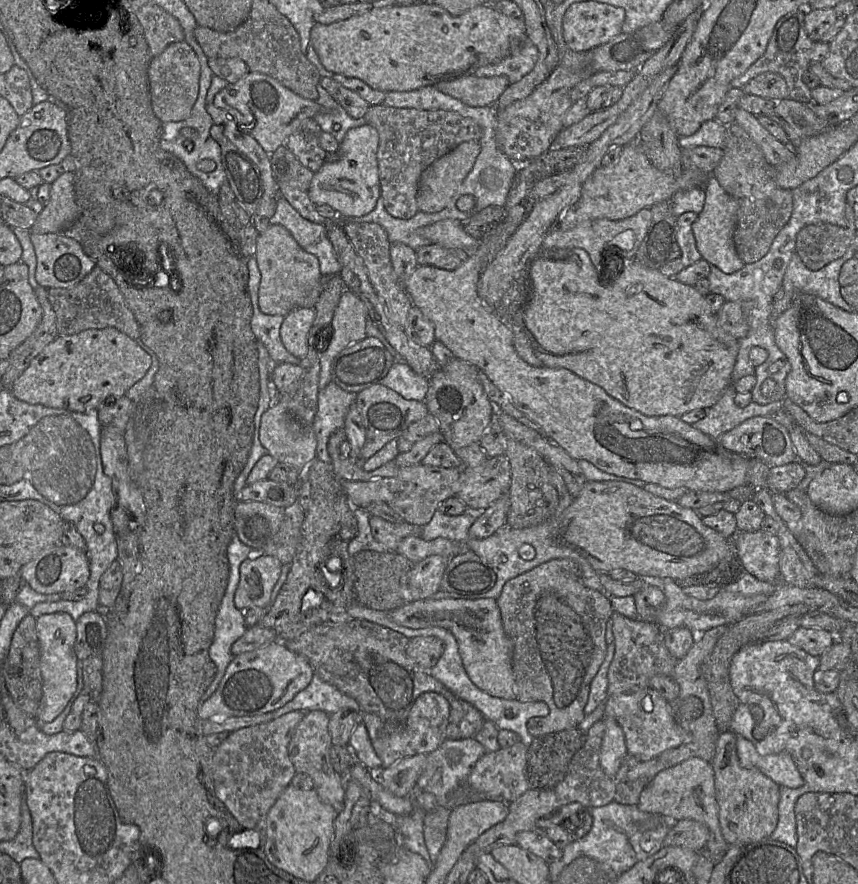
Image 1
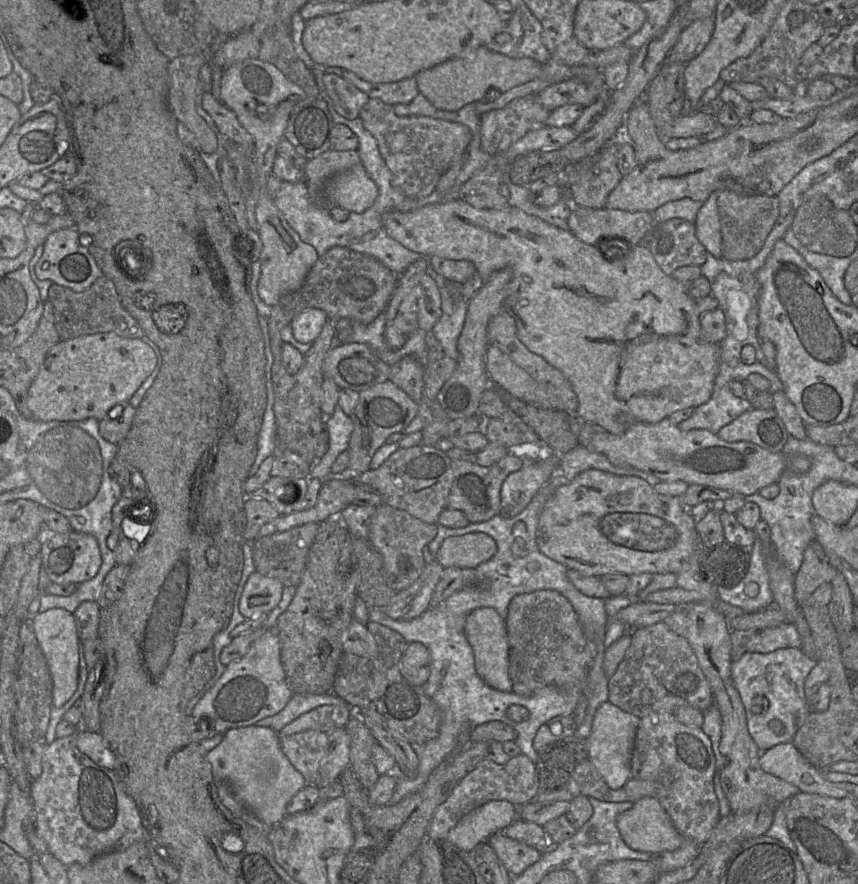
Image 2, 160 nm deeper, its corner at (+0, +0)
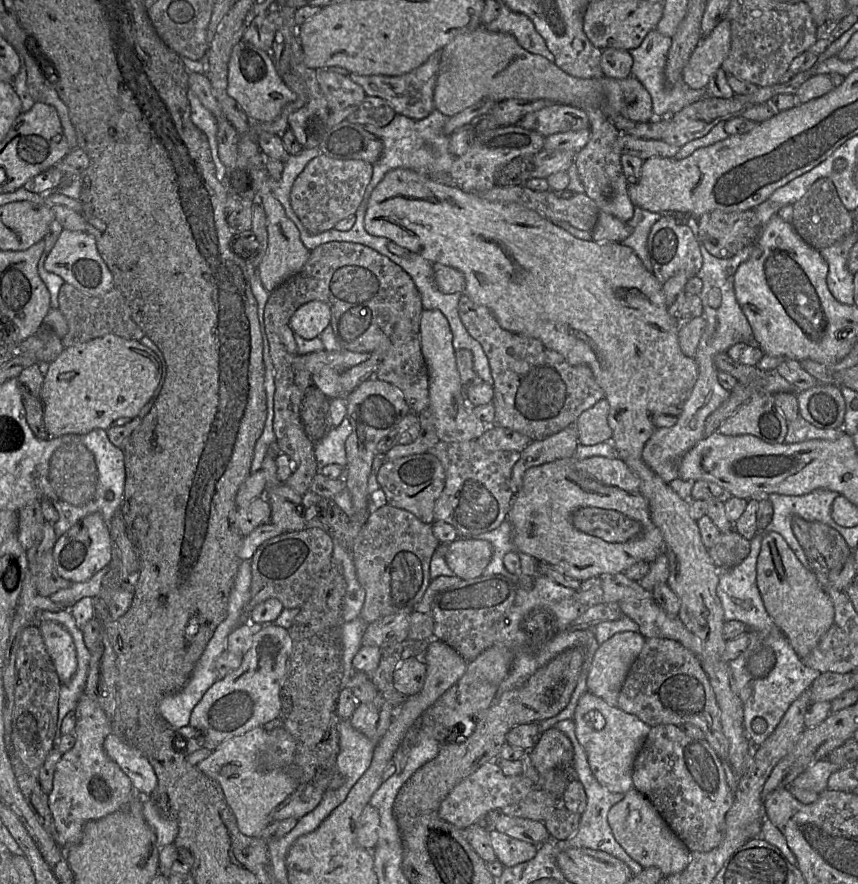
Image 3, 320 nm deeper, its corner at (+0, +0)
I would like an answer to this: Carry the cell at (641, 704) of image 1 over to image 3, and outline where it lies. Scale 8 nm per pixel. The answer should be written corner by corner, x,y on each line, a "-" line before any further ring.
661,724
651,727
633,764
633,787
655,806
673,832
691,852
708,852
717,847
725,833
725,817
734,802
721,758
709,742
687,736
679,726

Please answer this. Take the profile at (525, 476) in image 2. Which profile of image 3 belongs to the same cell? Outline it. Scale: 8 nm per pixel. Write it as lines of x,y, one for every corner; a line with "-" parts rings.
574,424
544,439
531,441
521,451
520,459
512,469
514,494
521,487
524,474
529,468
570,458
574,455
578,445
579,434

